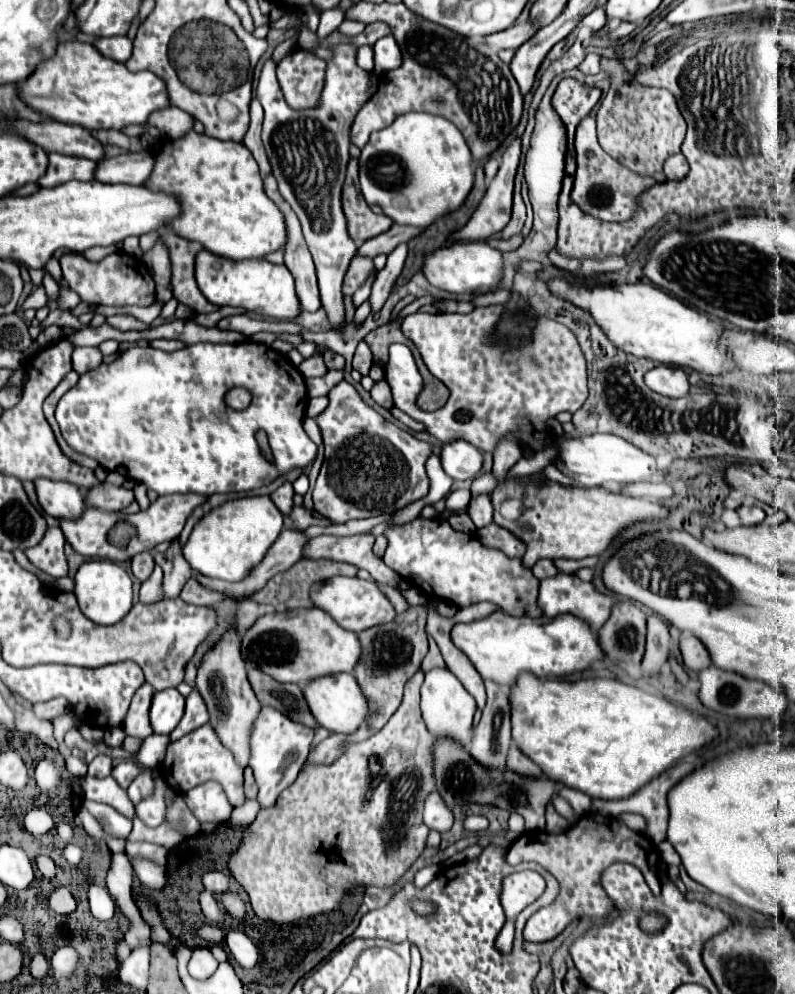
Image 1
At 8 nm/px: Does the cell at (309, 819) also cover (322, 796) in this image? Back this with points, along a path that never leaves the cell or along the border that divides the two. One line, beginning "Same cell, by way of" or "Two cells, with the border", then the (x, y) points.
Same cell, by way of (308, 806)

